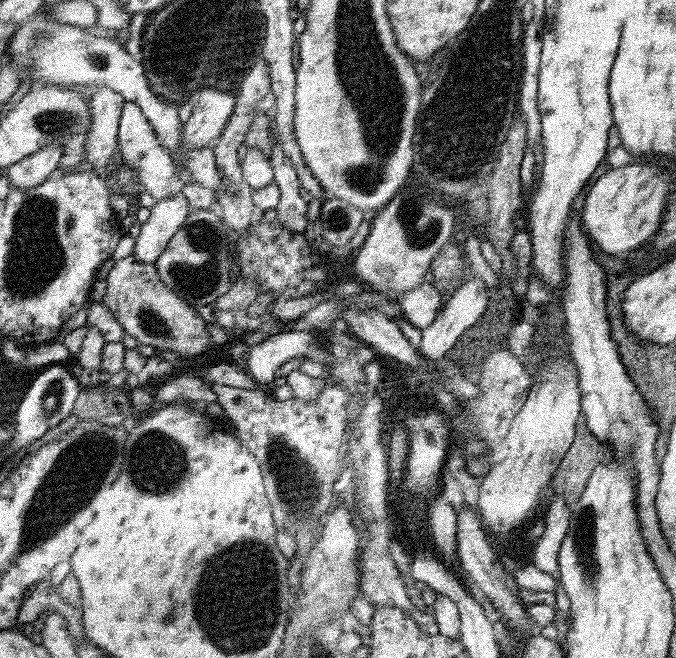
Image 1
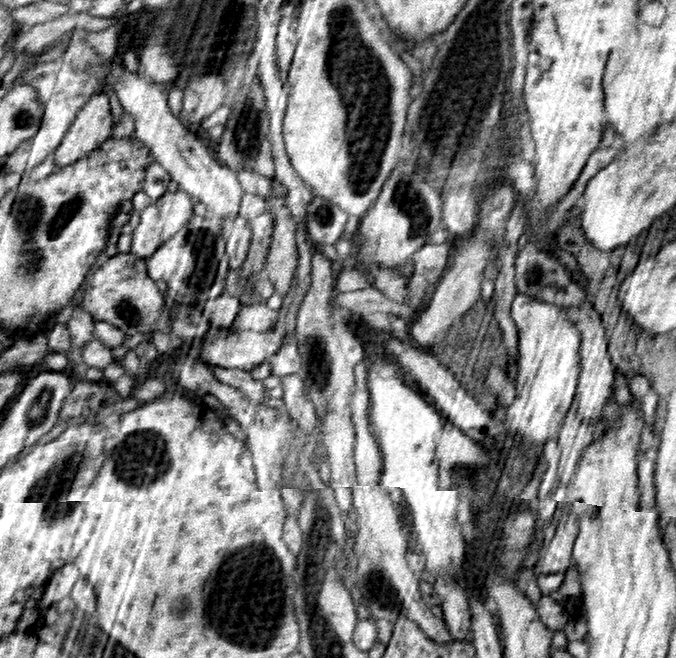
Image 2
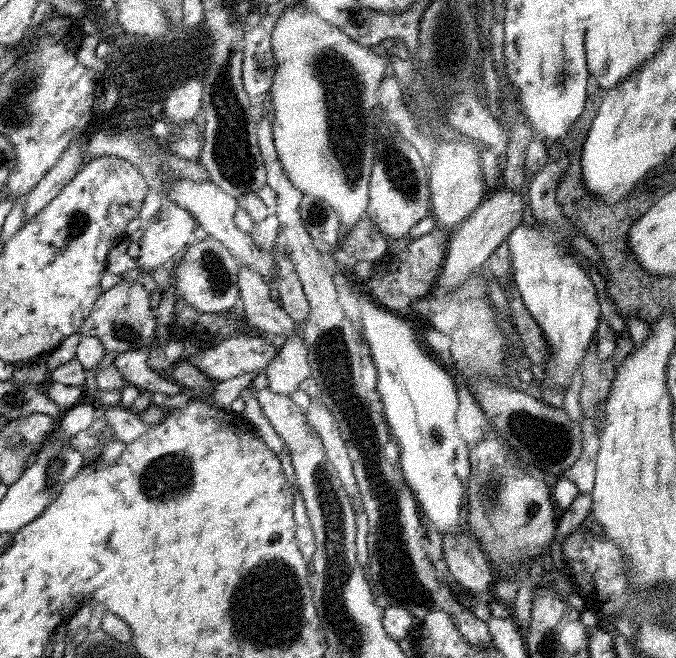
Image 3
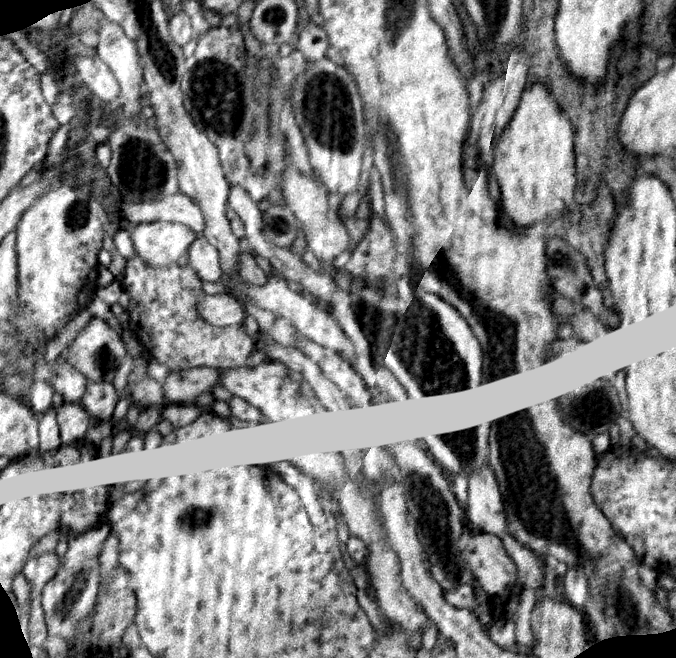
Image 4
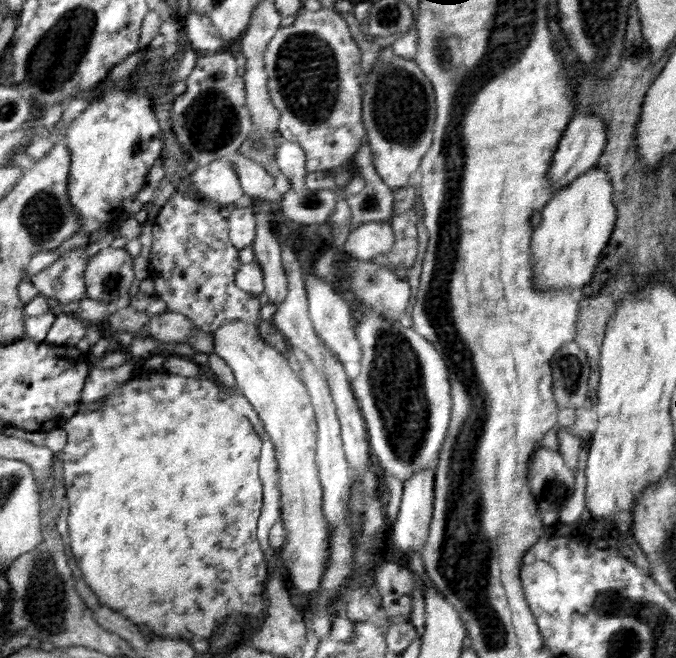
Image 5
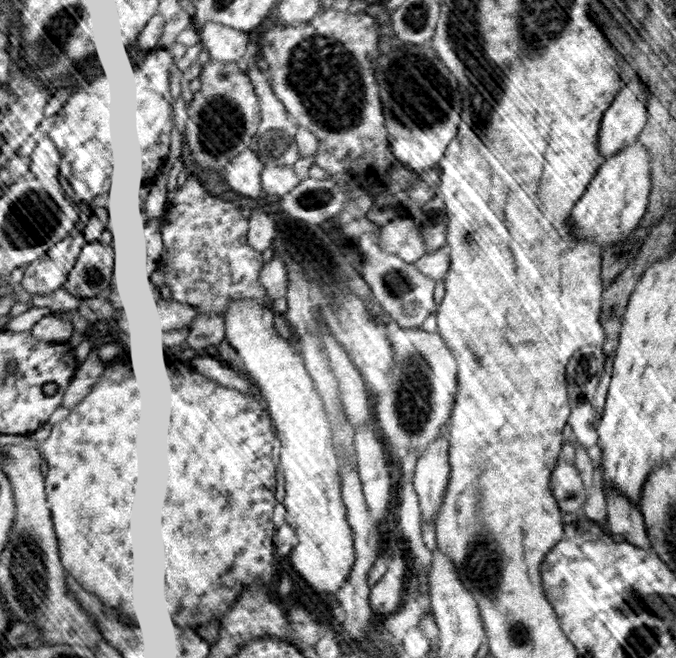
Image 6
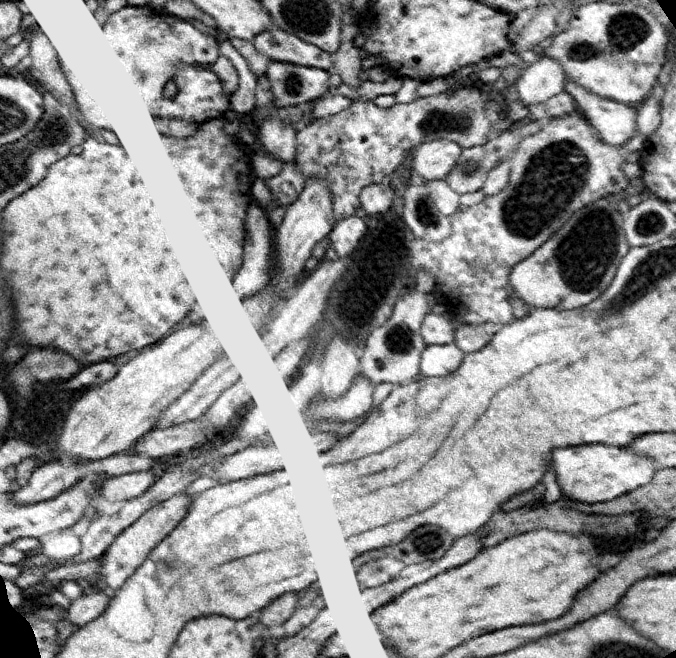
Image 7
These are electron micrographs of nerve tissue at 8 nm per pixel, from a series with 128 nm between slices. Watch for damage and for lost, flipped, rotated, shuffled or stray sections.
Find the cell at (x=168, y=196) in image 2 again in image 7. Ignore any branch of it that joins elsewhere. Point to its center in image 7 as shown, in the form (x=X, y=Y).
(x=435, y=160)

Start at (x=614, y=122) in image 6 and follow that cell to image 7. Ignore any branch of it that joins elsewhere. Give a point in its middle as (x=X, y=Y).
(x=673, y=451)

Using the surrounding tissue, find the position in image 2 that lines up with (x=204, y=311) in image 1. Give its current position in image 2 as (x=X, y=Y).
(x=193, y=311)

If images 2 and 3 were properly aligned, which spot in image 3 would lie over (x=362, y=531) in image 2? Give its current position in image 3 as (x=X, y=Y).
(x=377, y=528)

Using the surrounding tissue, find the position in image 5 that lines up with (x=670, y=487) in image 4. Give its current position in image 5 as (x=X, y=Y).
(x=595, y=586)

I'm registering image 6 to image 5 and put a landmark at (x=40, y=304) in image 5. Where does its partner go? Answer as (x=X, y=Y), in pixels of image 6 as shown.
(x=27, y=305)

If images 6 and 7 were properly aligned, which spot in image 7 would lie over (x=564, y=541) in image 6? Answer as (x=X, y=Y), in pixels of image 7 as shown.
(x=234, y=621)

